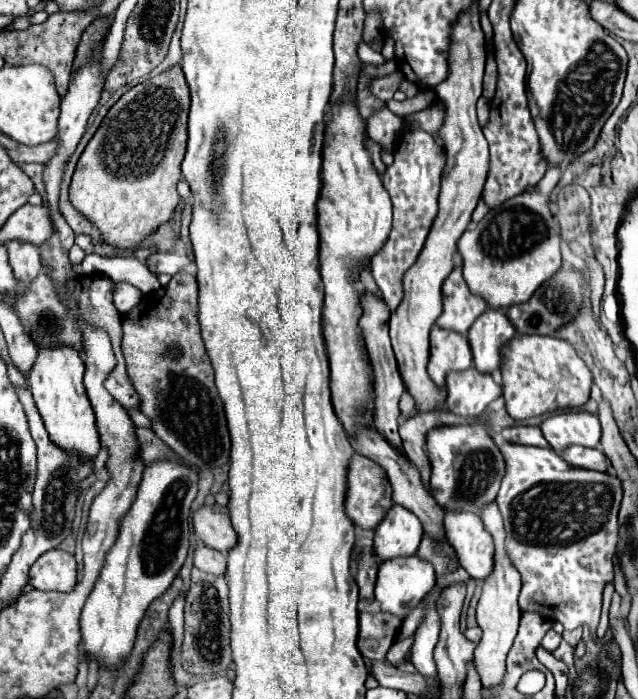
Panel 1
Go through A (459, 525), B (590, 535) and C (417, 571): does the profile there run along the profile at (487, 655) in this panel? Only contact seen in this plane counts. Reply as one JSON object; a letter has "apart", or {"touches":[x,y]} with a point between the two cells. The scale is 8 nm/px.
{"A":{"touches":[492,543]},"B":{"touches":[508,555]},"C":"apart"}

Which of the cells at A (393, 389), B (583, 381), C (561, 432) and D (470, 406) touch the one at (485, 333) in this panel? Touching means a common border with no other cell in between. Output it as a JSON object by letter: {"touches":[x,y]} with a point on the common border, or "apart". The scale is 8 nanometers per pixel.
{"A":"apart","B":{"touches":[501,351]},"C":"apart","D":{"touches":[482,371]}}

